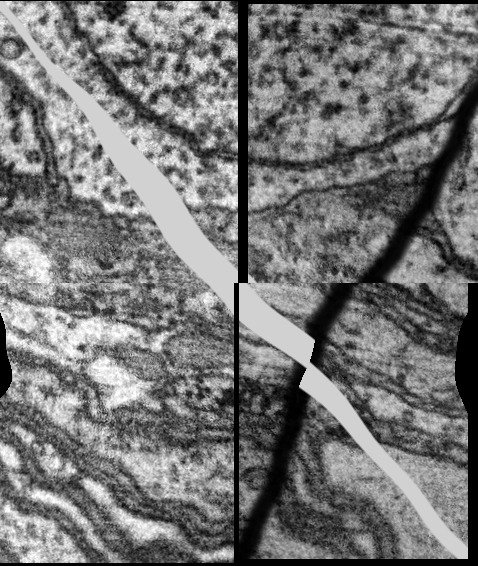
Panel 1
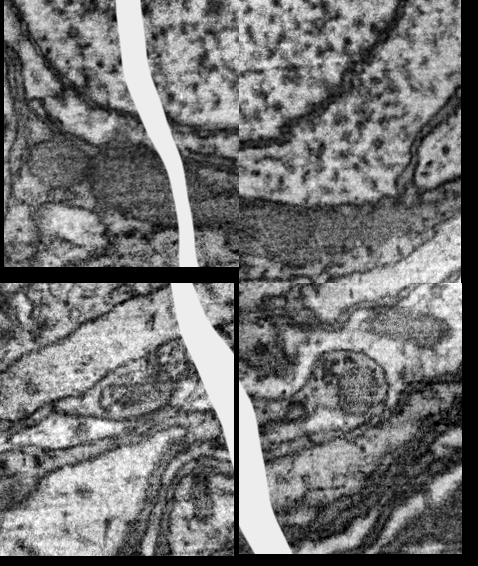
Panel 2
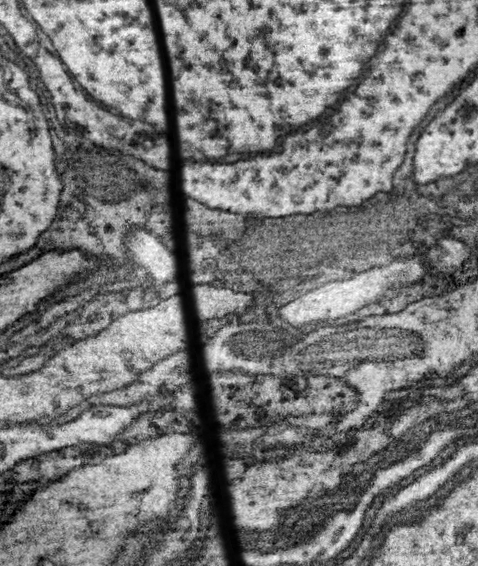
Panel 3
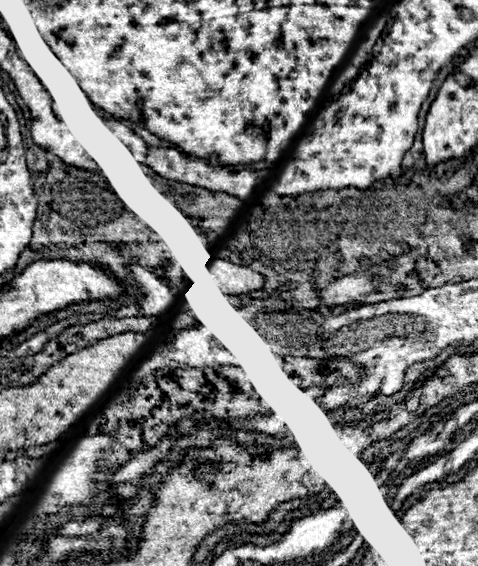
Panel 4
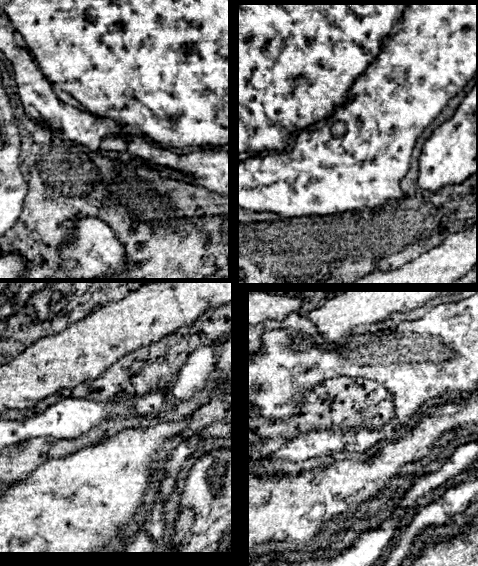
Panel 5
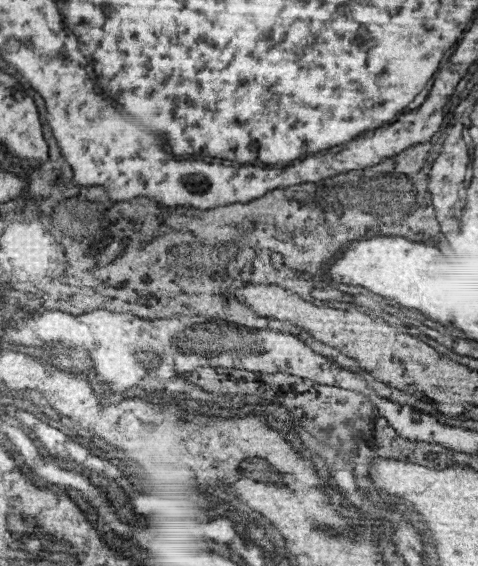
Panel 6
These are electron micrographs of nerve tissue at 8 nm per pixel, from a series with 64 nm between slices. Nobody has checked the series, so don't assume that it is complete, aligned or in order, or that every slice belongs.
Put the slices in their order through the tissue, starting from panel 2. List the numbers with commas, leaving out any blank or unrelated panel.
2, 5, 3, 4, 1, 6

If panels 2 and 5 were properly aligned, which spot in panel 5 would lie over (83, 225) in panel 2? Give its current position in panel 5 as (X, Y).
(89, 228)

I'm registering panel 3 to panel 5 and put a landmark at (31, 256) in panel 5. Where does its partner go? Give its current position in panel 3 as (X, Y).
(64, 258)

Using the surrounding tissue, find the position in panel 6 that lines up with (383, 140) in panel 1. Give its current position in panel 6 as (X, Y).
(351, 135)

